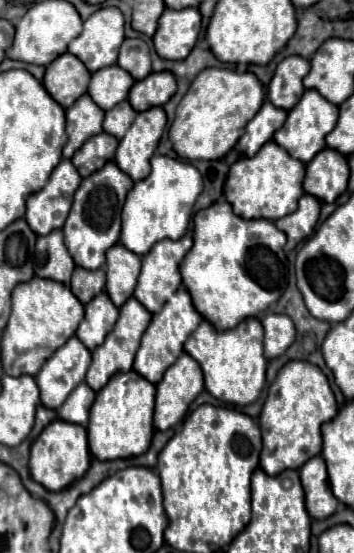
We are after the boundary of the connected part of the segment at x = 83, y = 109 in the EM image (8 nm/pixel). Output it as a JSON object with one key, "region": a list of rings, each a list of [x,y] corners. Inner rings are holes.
{"region":[[[89,95],[79,97],[67,113],[67,145],[63,147],[63,157],[71,159],[75,149],[87,141],[87,137],[93,137],[95,133],[101,133],[101,123],[105,117],[105,111],[99,109]]]}

